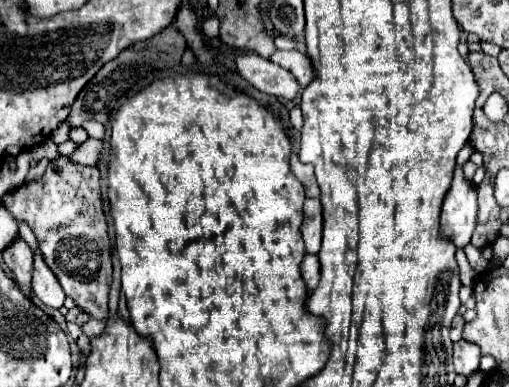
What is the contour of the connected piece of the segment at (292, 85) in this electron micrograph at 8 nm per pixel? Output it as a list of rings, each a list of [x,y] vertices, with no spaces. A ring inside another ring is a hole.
[[[244,52],[236,56],[236,70],[248,84],[270,96],[294,100],[294,96],[300,90],[300,86],[296,84],[296,80],[292,80],[292,74],[288,74],[288,70],[276,66],[266,58],[260,58],[254,52]]]

